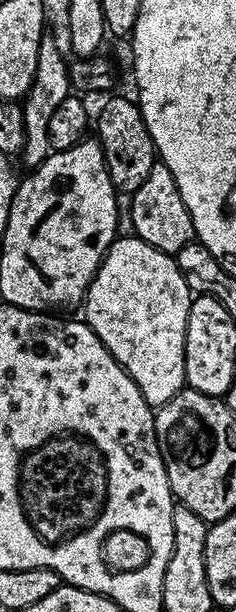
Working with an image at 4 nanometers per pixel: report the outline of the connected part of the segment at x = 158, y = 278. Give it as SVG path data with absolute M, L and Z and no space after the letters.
M135 237L113 239L84 296L83 322L130 373L153 409L185 390L184 342L193 298L175 258Z

